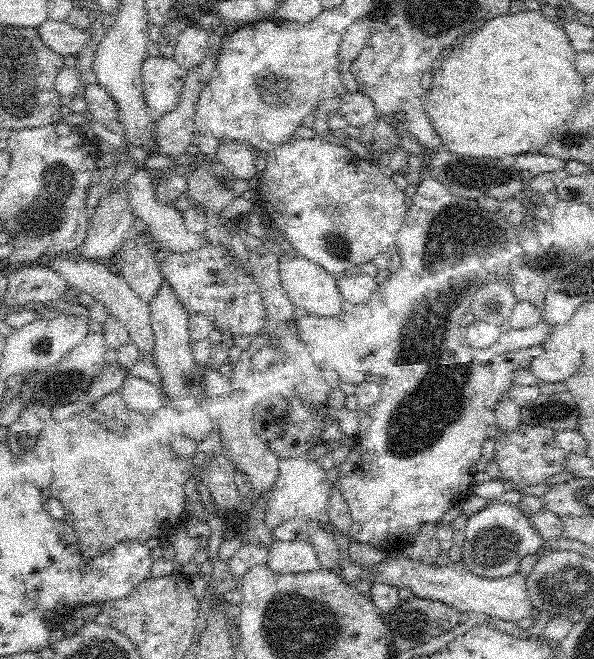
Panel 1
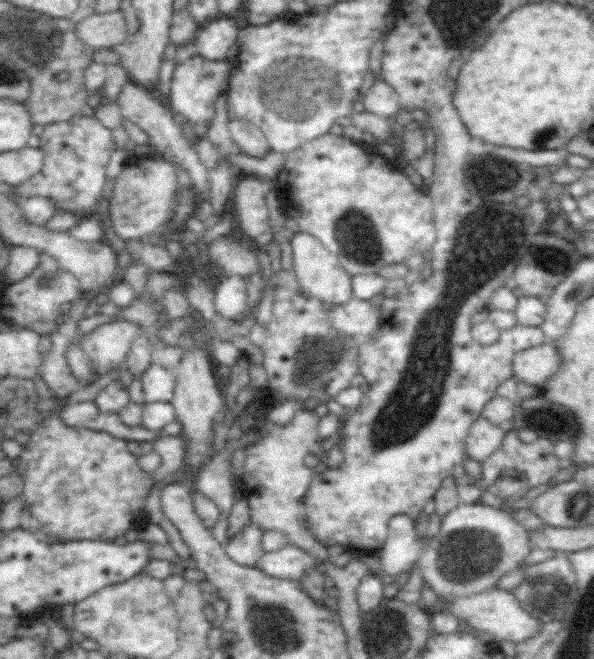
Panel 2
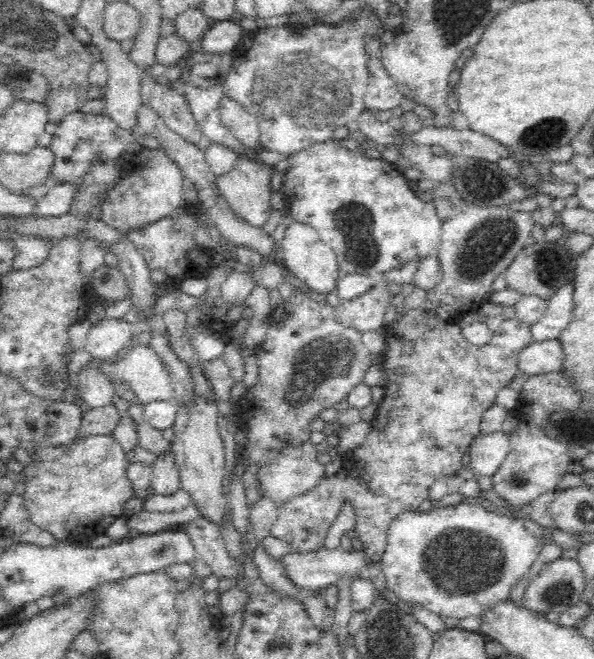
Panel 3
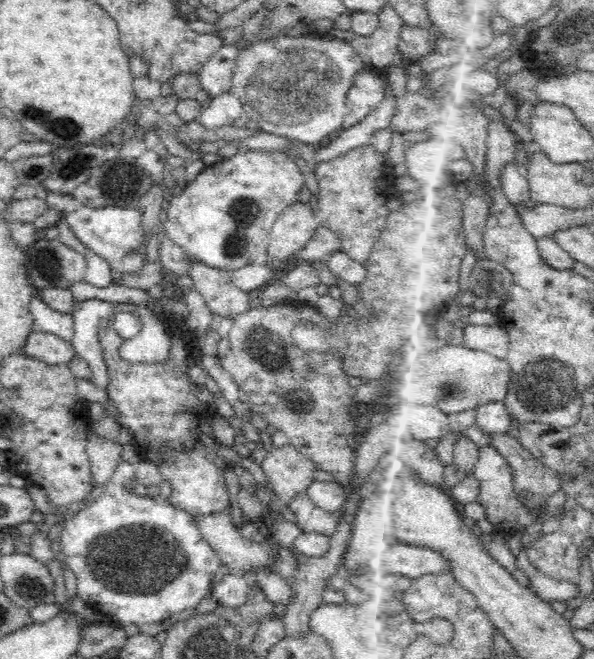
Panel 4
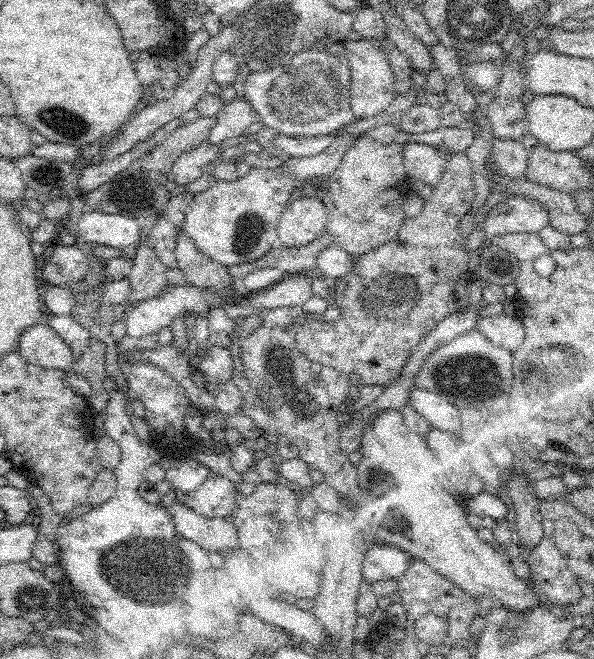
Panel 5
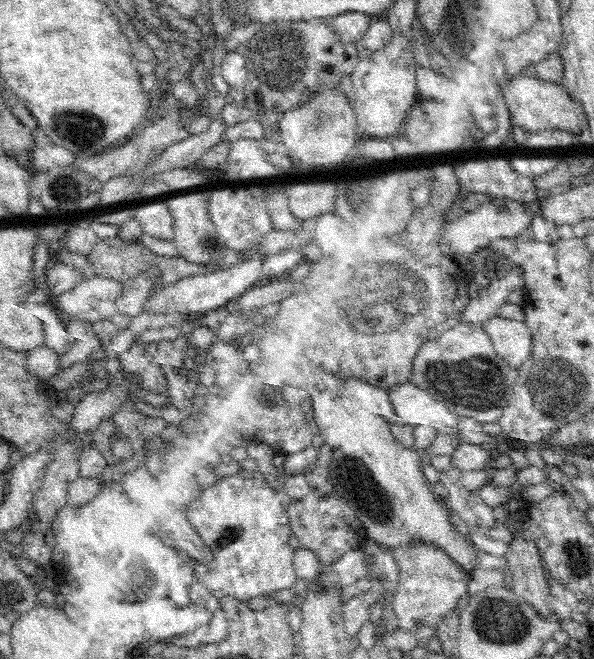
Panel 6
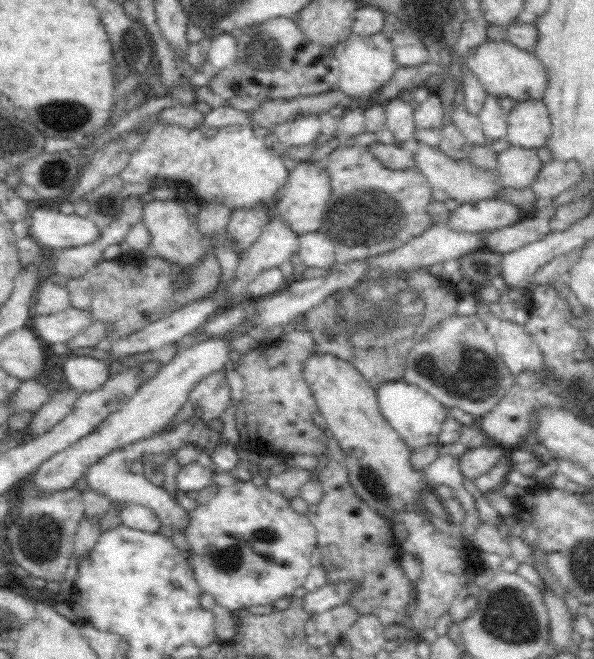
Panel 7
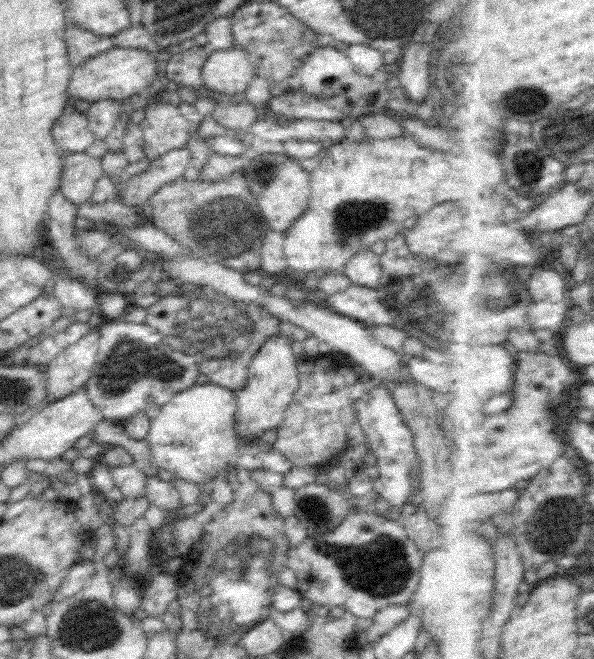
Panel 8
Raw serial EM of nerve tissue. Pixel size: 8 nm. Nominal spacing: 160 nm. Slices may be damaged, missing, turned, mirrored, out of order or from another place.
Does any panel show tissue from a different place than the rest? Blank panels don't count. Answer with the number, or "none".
none

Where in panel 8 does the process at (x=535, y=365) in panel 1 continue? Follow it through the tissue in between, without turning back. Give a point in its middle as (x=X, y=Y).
(x=593, y=342)

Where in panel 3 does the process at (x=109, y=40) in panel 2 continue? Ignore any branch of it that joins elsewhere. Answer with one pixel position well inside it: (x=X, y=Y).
(x=122, y=21)

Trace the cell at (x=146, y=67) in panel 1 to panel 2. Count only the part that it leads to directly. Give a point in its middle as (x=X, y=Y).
(x=197, y=83)

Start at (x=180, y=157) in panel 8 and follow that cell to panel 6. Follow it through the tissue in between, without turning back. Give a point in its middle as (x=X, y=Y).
(x=483, y=171)

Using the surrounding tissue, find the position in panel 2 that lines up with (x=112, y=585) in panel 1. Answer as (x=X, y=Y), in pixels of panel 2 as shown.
(x=89, y=590)

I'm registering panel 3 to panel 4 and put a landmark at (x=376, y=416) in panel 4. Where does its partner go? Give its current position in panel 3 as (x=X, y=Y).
(x=219, y=423)

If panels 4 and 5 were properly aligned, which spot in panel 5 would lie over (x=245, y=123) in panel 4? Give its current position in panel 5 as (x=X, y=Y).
(x=252, y=126)

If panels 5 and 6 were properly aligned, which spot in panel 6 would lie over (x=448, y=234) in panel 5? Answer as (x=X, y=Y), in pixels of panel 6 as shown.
(x=444, y=228)

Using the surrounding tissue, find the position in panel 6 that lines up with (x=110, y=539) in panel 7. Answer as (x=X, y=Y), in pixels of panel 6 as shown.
(x=103, y=520)

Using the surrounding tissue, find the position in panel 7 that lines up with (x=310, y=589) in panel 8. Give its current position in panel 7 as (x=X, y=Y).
(x=283, y=579)

